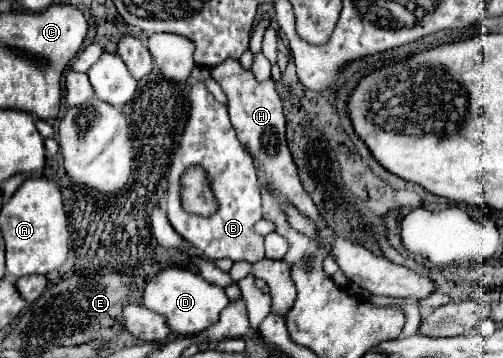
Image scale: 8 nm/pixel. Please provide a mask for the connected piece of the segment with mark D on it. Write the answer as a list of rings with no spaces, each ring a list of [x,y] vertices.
[[[166,268],[156,274],[144,288],[142,302],[146,308],[162,314],[168,318],[168,326],[176,334],[198,334],[198,330],[206,330],[214,322],[218,322],[220,312],[230,304],[228,296],[222,288],[208,284],[200,274],[190,272],[186,268]]]

